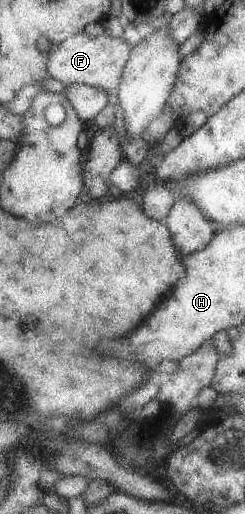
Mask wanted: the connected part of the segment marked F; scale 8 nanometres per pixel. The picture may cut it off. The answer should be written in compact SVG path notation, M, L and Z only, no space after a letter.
M81 33L63 41L57 47L50 47L47 52L48 77L60 82L65 87L75 84L88 84L101 87L109 93L110 104L118 106L118 92L122 74L130 59L133 46L125 42L123 35L113 37L107 33L98 37L89 37Z

